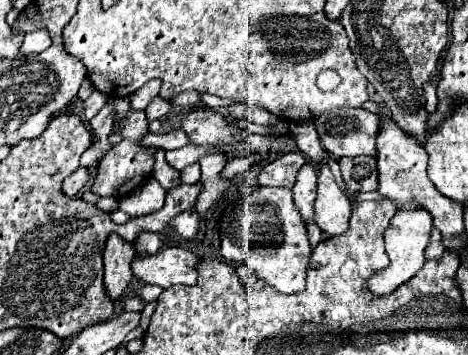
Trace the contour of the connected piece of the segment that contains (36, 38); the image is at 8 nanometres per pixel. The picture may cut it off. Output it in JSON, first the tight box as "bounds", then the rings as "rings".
{"bounds":[21,28,51,54],"rings":[[[41,28],[41,30],[27,32],[27,34],[25,34],[21,52],[23,52],[23,54],[37,54],[37,52],[43,52],[49,44],[51,44],[51,40],[49,40],[49,32],[45,32],[45,30]]]}

